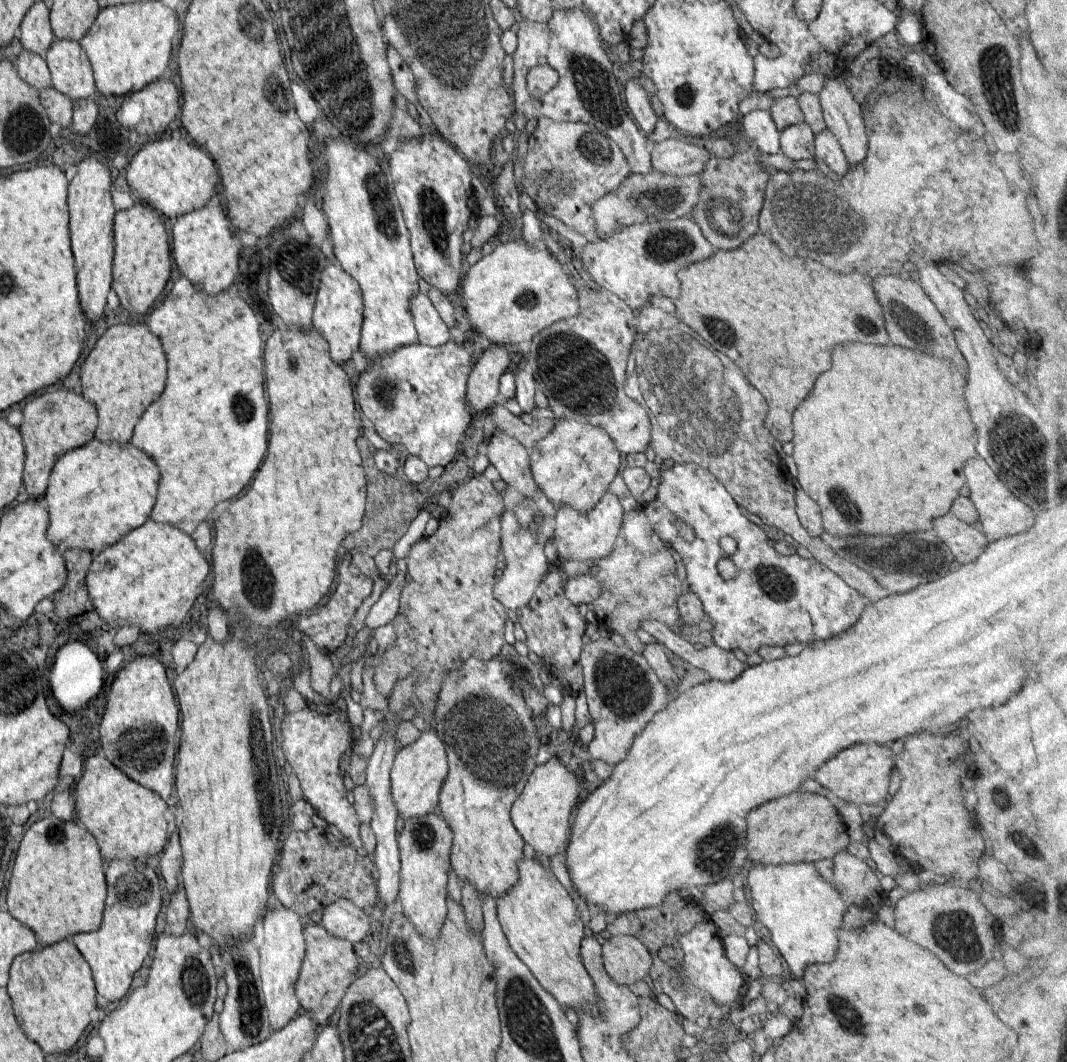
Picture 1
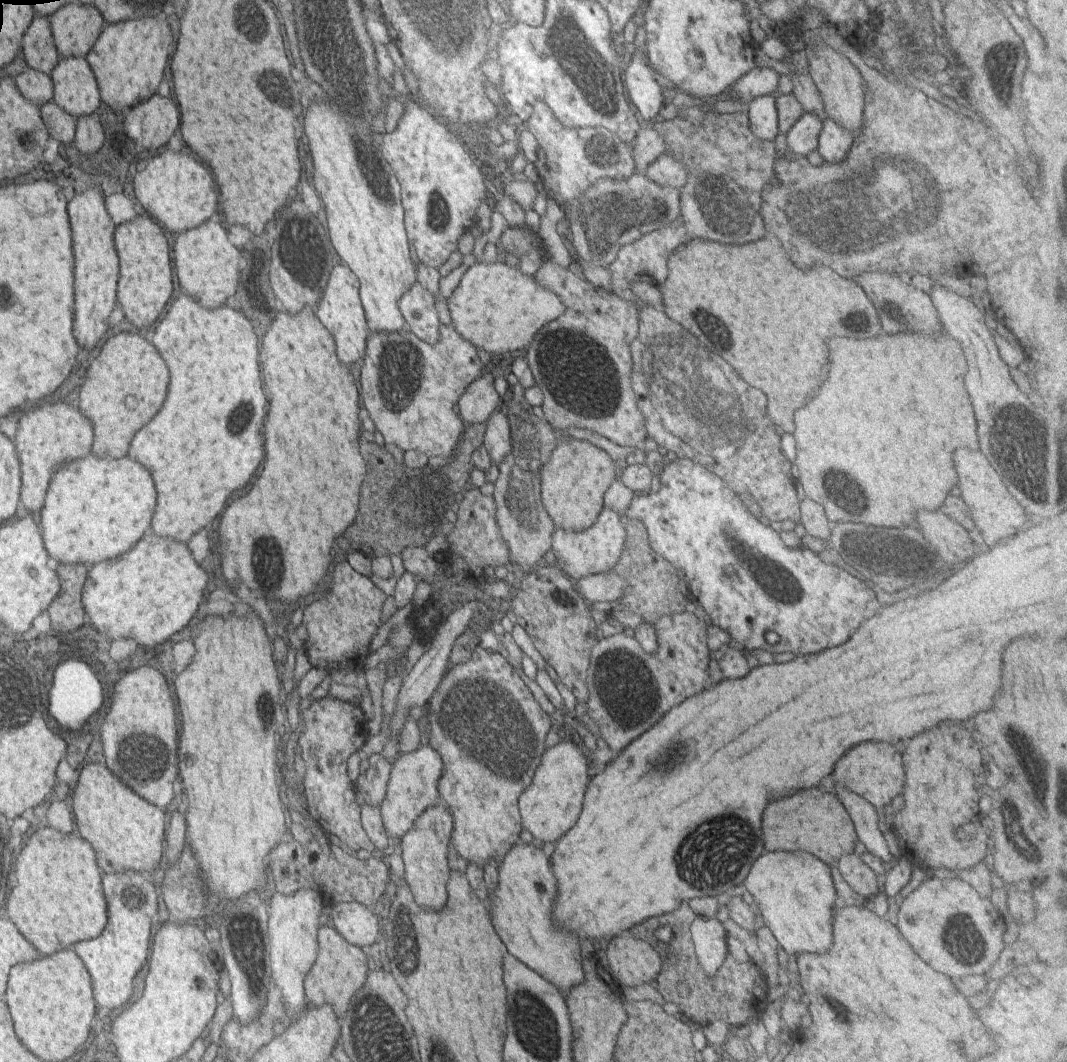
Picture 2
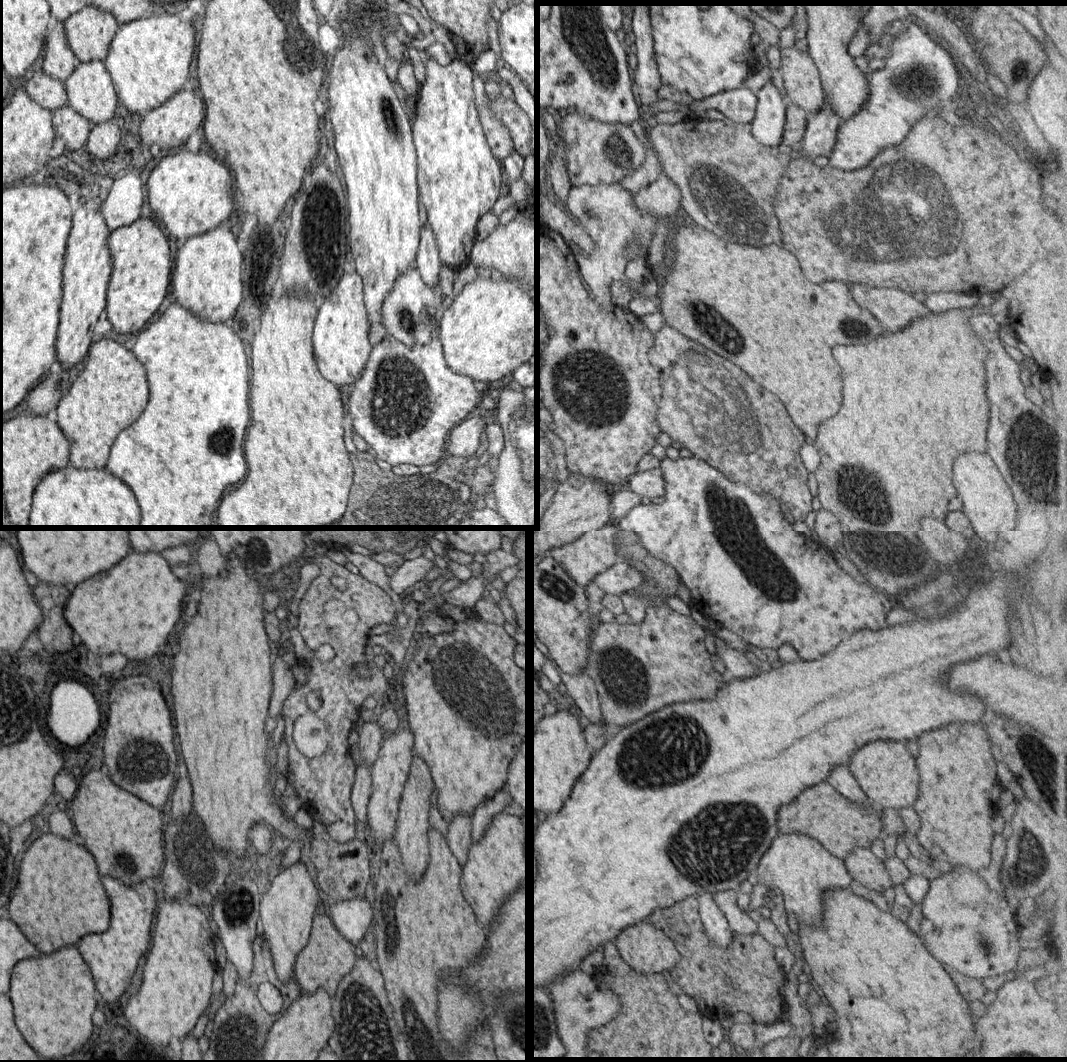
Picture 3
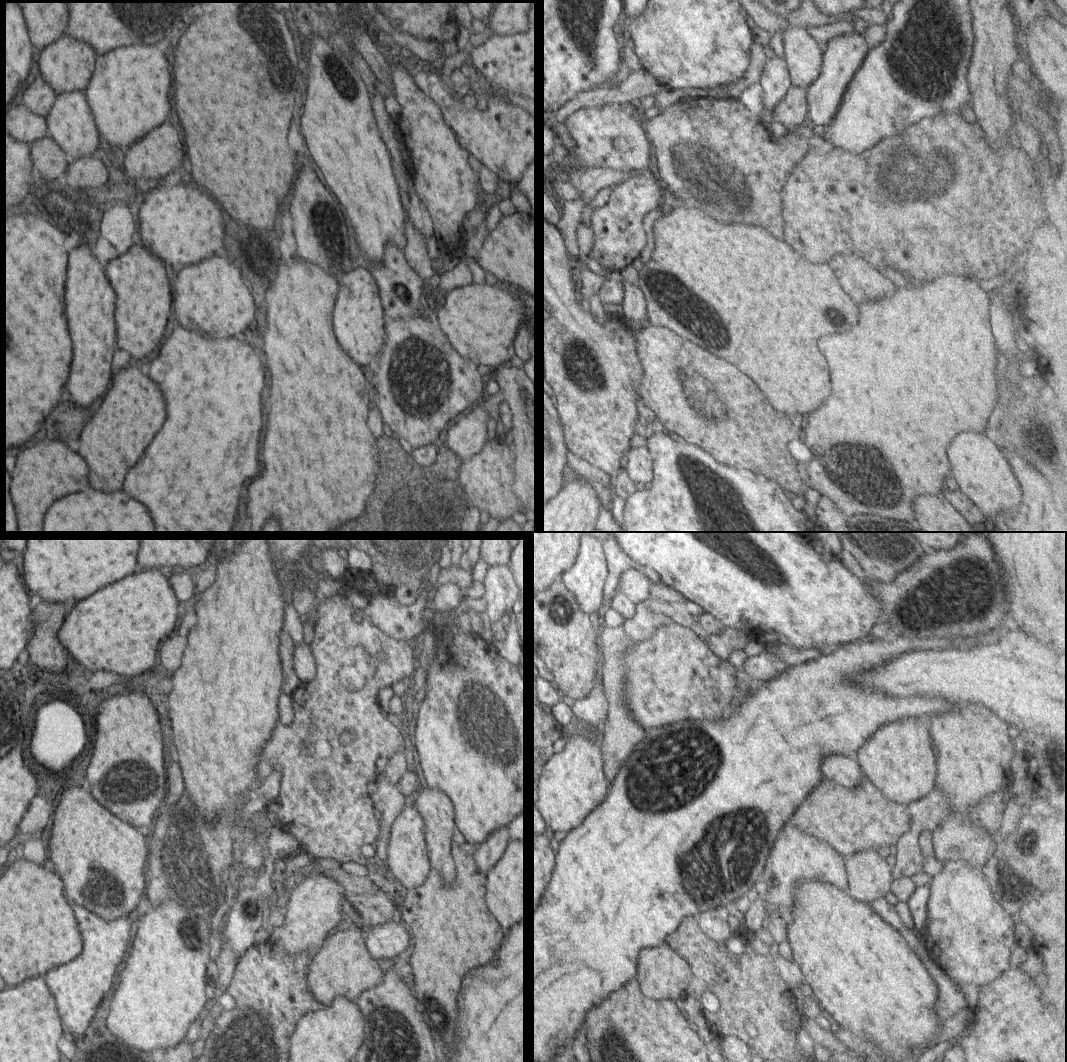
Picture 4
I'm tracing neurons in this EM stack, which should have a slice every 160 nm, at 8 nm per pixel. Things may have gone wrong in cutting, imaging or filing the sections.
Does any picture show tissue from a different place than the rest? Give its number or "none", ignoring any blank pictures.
none

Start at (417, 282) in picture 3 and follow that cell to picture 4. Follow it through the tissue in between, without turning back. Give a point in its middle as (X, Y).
(401, 290)

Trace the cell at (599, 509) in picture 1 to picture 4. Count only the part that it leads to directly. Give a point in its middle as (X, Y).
(587, 578)

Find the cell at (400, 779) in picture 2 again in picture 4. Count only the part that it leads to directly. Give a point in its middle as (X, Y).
(408, 861)

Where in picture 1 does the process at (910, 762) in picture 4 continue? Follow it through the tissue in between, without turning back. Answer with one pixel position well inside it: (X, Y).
(861, 775)

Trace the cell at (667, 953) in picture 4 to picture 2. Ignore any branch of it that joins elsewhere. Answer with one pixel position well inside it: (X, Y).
(633, 961)

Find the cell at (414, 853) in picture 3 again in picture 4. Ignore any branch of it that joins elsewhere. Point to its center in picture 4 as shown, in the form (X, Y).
(436, 808)

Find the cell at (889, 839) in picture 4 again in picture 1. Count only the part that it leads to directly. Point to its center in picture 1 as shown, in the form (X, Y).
(802, 828)

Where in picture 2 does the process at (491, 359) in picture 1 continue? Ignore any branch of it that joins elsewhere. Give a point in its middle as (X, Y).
(480, 401)

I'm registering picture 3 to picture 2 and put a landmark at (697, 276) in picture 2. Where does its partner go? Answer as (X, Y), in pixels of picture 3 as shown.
(710, 283)

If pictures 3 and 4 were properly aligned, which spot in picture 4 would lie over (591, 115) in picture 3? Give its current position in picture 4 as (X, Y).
(583, 114)

